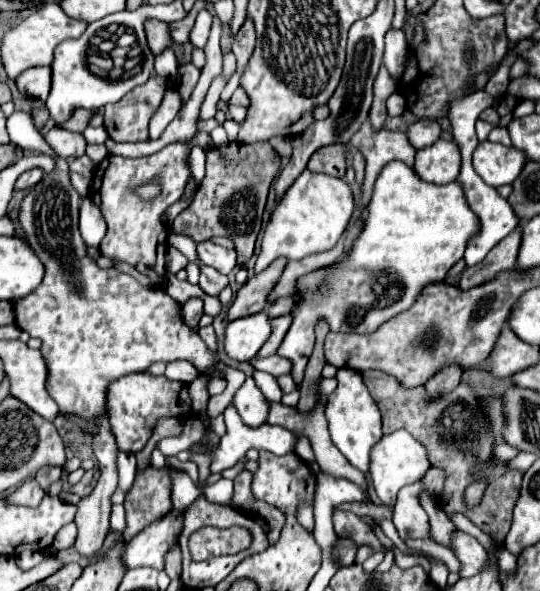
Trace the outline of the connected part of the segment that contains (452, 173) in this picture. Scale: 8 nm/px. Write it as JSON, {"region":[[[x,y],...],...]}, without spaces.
{"region":[[[437,140],[435,144],[417,150],[413,170],[419,178],[431,184],[449,184],[459,176],[461,154],[455,142]]]}

